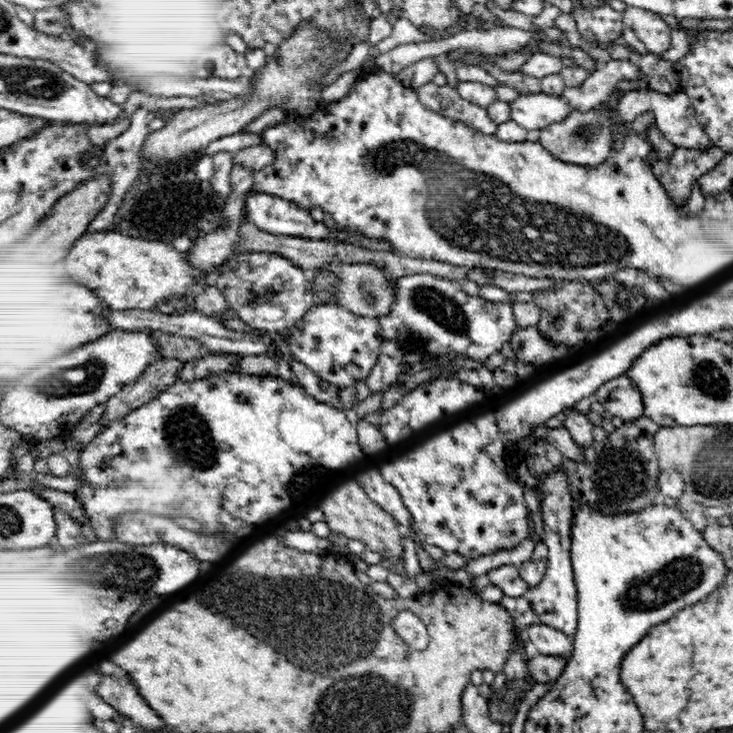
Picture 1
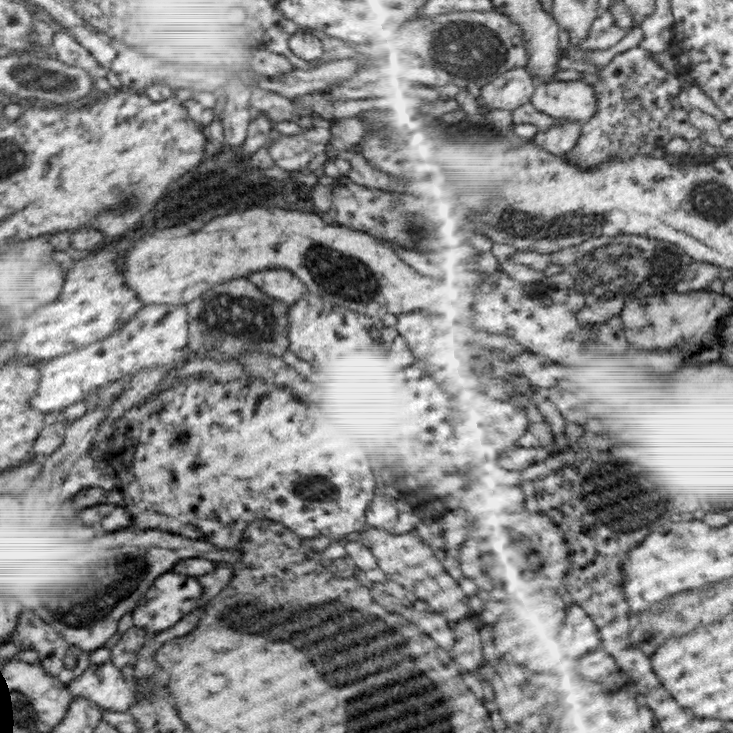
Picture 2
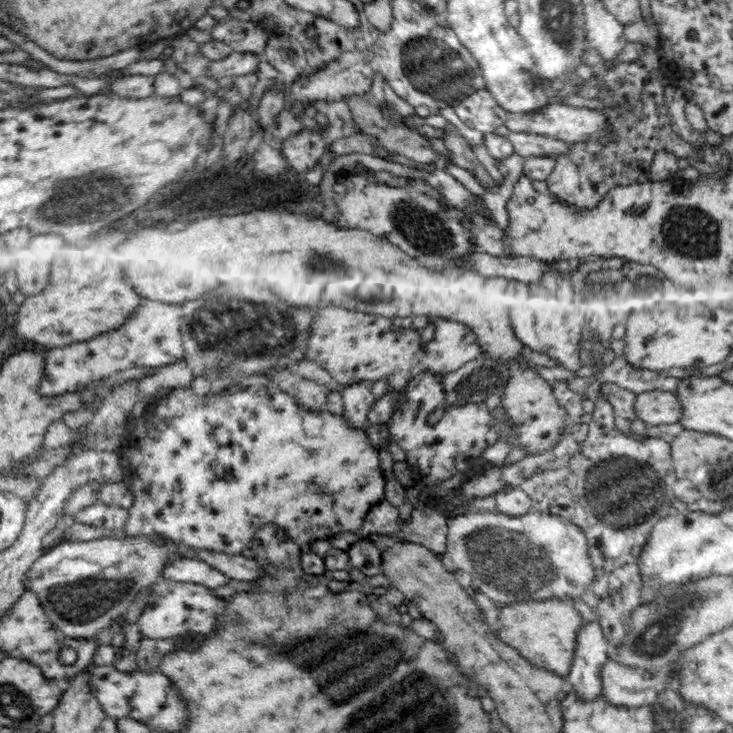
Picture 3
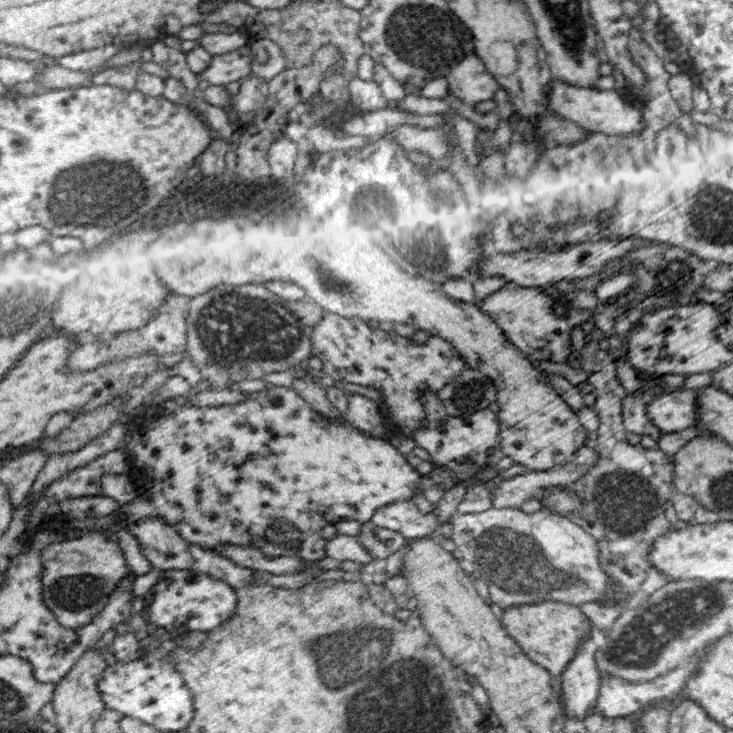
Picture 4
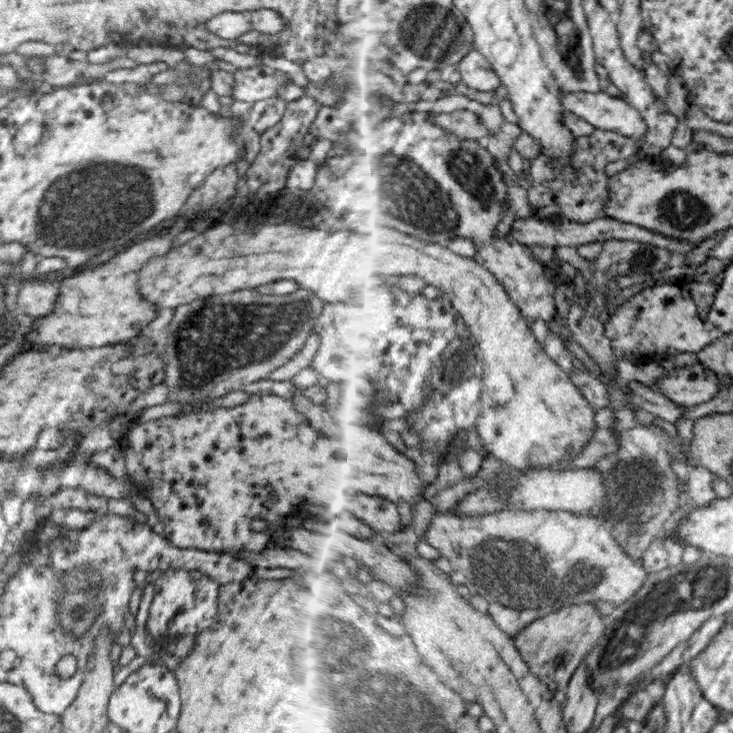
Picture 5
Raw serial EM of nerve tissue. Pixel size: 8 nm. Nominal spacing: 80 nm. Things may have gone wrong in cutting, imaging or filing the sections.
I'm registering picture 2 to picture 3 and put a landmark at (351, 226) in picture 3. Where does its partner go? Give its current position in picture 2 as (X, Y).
(344, 222)

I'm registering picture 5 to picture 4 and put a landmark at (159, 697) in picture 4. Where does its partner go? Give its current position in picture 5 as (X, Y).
(150, 706)

